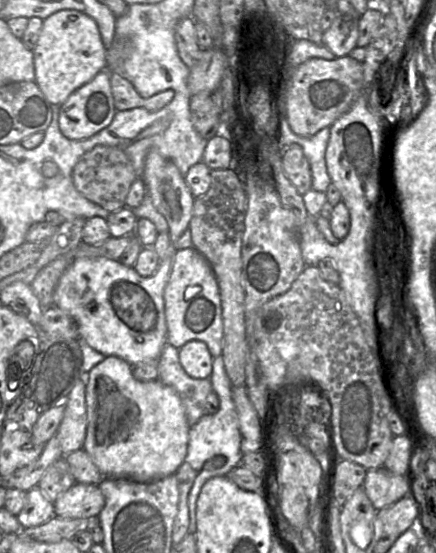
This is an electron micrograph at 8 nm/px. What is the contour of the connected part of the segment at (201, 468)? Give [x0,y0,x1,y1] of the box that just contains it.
[185,355,243,534]

